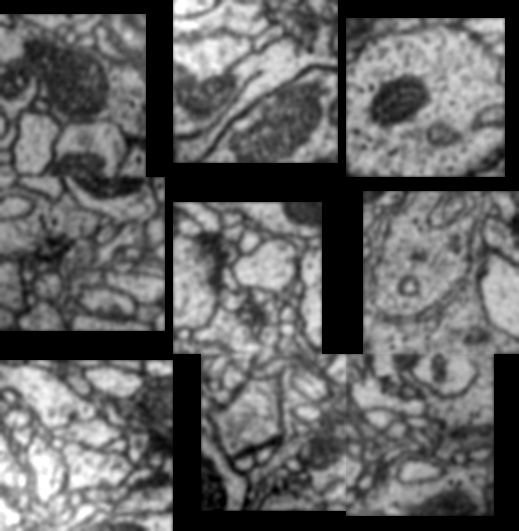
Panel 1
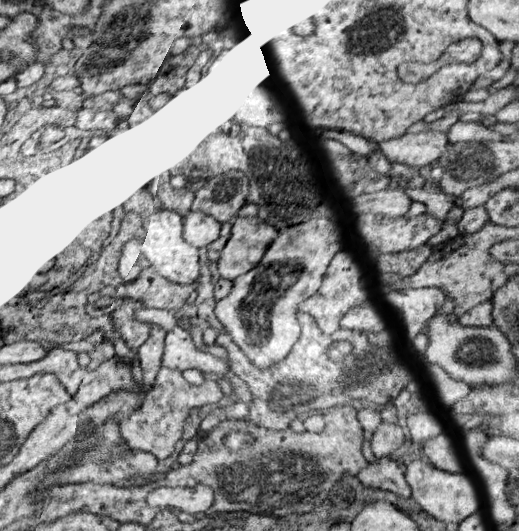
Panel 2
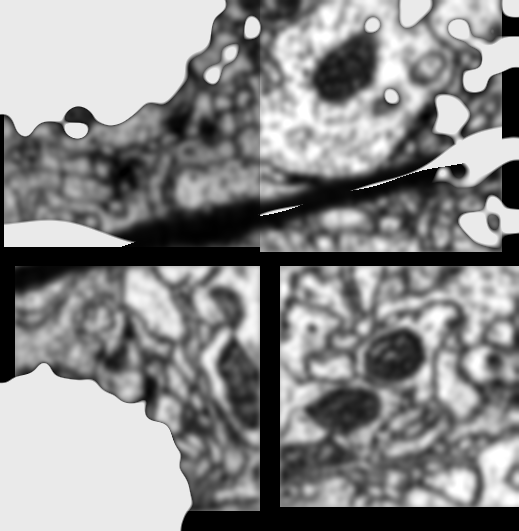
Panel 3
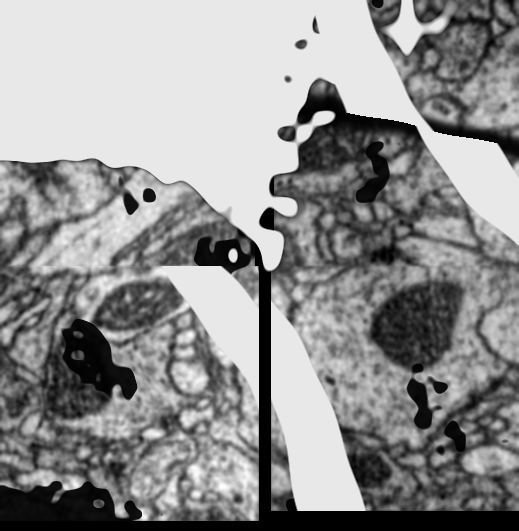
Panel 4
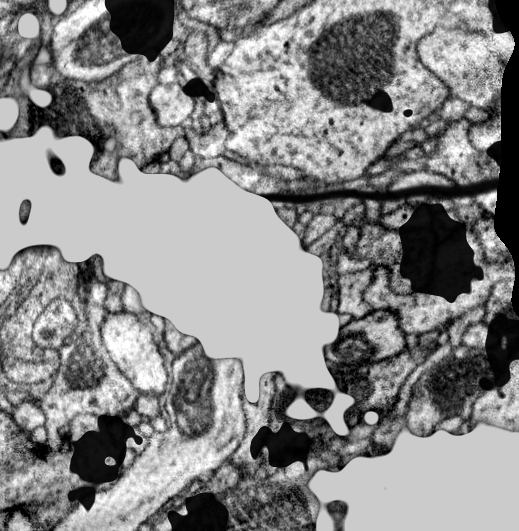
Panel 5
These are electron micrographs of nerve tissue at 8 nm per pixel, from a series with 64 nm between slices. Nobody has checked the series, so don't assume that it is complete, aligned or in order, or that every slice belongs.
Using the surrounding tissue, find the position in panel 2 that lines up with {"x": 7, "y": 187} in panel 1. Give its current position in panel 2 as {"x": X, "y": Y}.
{"x": 331, "y": 330}

